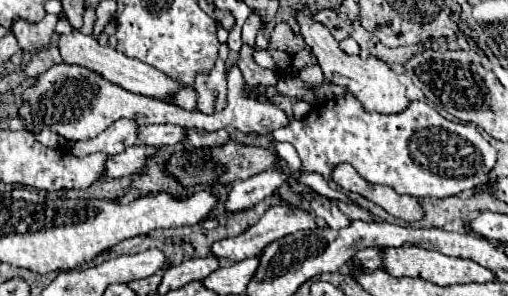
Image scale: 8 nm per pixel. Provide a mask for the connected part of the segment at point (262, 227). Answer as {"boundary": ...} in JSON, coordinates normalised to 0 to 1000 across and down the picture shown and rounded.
{"boundary":[[[549,689],[549,696],[533,696],[502,764],[494,764],[482,791],[474,797],[463,797],[463,804],[443,804],[443,811],[431,811],[415,831],[415,851],[419,865],[427,872],[455,872],[455,878],[482,878],[482,872],[498,872],[498,865],[514,865],[514,851],[537,818],[537,811],[549,811],[565,791],[577,791],[577,784],[589,784],[589,777],[616,777],[616,770],[628,770],[624,757],[624,736],[596,709],[596,703],[585,703],[585,696],[569,696],[569,689]]]}

